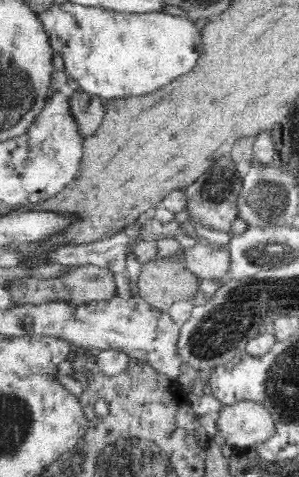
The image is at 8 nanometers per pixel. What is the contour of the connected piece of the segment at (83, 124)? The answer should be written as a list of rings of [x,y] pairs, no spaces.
[[[80,88],[68,96],[68,101],[68,109],[77,125],[79,136],[81,138],[91,136],[105,118],[107,112],[105,100]]]

